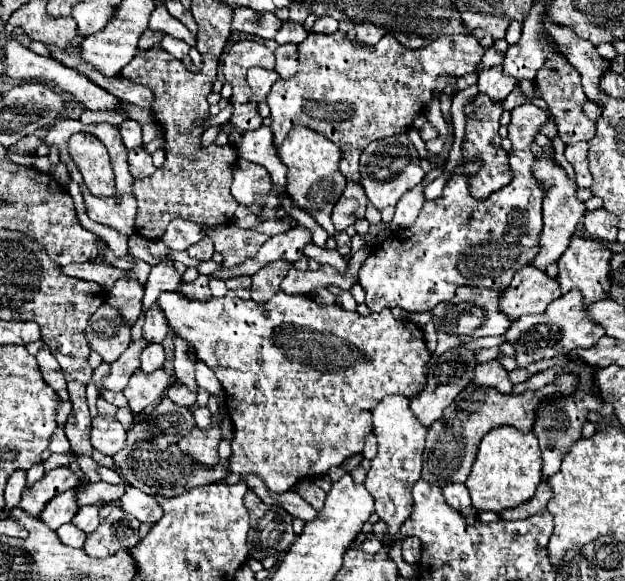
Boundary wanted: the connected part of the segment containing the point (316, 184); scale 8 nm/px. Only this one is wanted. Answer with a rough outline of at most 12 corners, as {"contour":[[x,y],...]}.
{"contour":[[295,125],[279,159],[287,193],[329,235],[347,181],[341,151]]}

